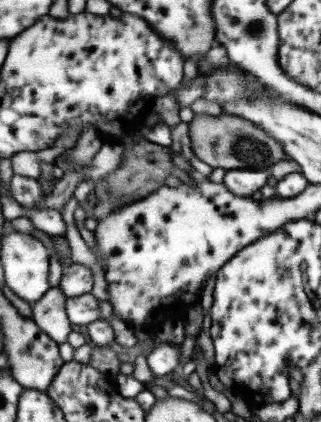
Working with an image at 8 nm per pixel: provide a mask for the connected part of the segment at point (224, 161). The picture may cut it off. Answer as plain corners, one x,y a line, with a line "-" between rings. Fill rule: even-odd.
222,113
220,116
194,115
189,123
188,135
192,153
211,168
269,171
271,165
290,158
287,149
276,137
269,135
252,121
229,113

